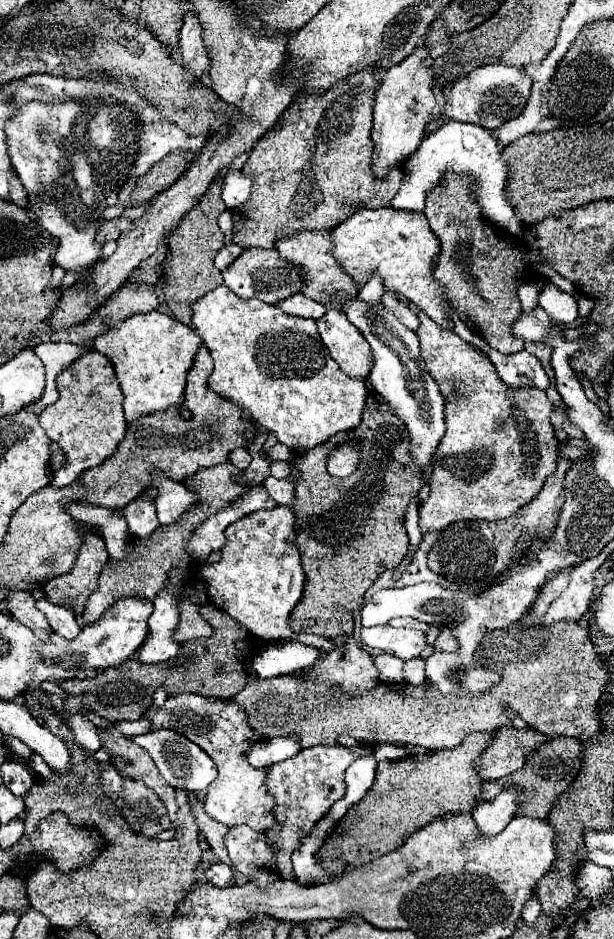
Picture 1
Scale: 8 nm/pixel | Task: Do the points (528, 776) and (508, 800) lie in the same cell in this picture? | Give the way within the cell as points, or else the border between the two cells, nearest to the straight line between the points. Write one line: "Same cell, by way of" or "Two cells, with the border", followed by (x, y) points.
Two cells, with the border (479, 803), (493, 800), (502, 791), (505, 783), (514, 783), (520, 789), (518, 811), (515, 816)

